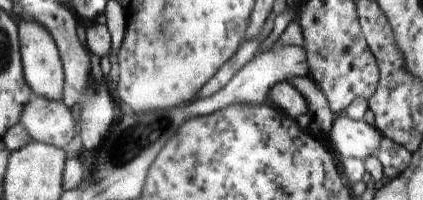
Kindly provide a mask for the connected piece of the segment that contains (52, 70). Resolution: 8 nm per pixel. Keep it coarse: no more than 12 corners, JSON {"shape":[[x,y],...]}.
{"shape":[[20,22],[24,76],[34,96],[58,100],[62,58],[46,28]]}

